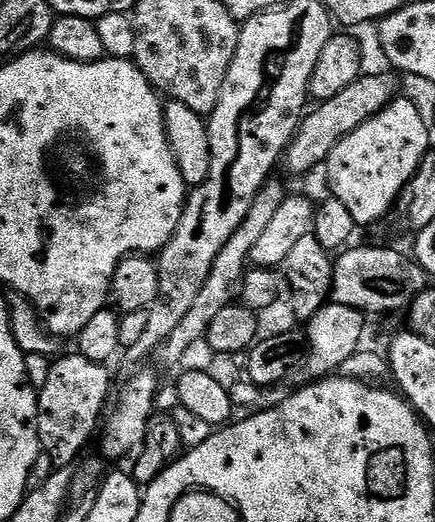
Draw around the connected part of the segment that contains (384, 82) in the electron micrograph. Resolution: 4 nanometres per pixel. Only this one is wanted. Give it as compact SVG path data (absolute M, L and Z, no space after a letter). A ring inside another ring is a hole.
M392 72L368 73L358 77L355 83L351 83L351 87L339 91L339 95L331 95L331 99L320 102L313 107L317 109L310 108L302 116L297 134L283 154L283 165L286 165L291 172L309 173L316 165L324 166L329 160L331 151L335 151L335 147L342 139L351 135L351 131L363 127L367 119L382 113L395 100L399 93L396 81L398 78Z

